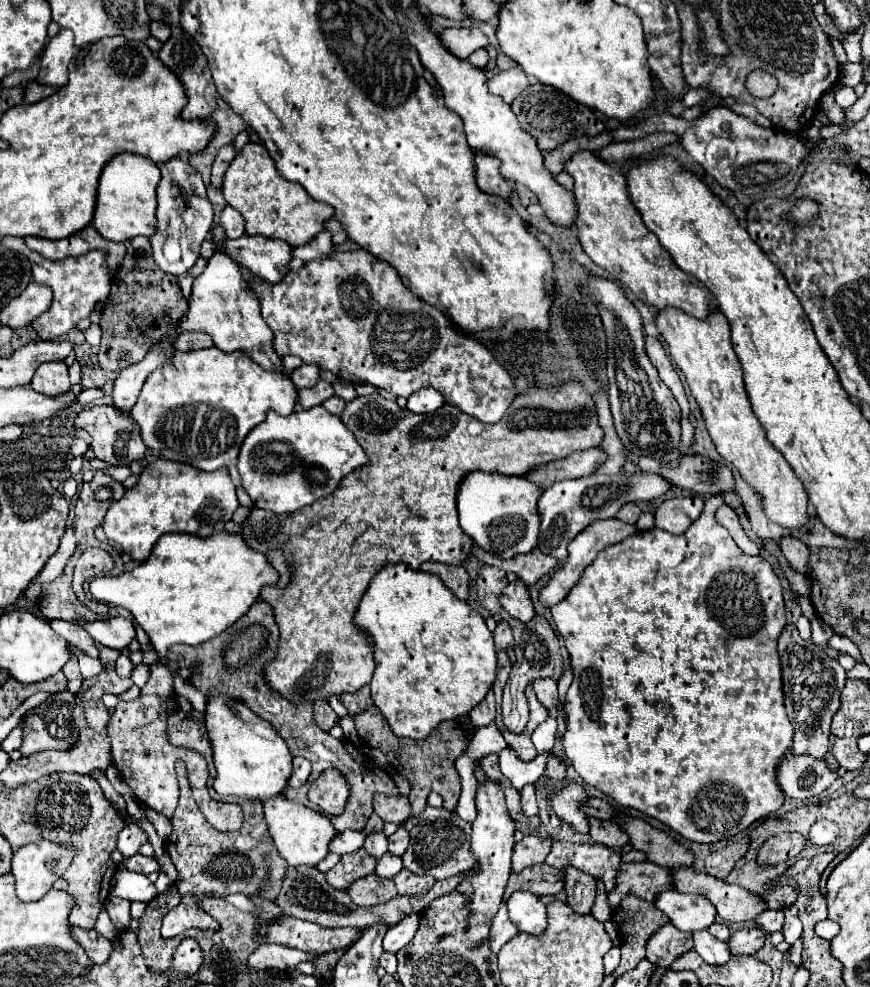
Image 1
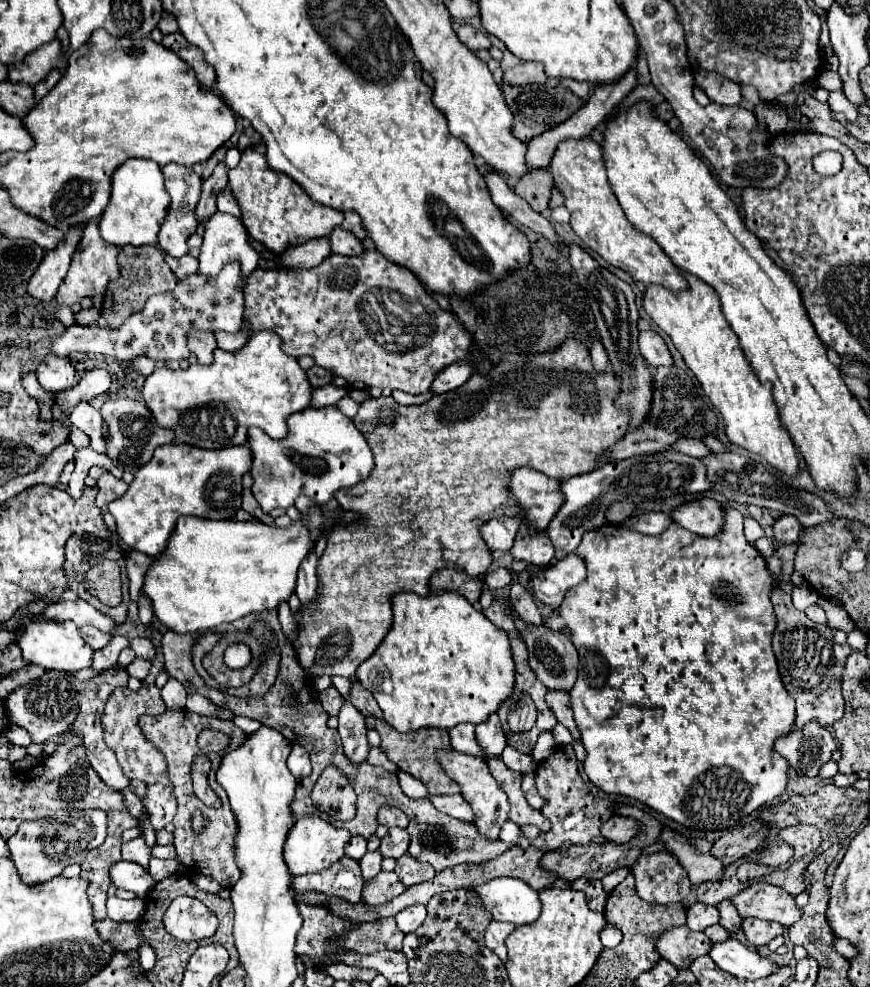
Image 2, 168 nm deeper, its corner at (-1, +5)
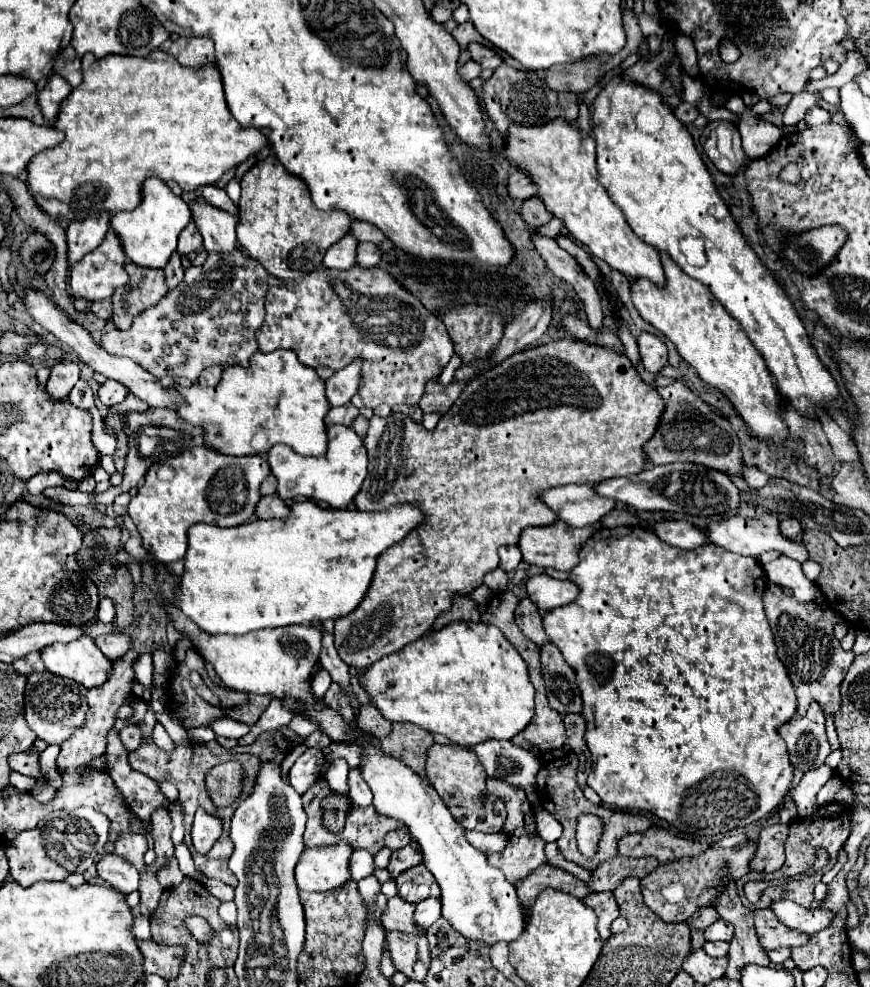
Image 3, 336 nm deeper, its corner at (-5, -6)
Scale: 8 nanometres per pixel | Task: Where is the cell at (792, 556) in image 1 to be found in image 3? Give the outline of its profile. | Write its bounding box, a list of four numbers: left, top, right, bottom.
[780,519,802,539]

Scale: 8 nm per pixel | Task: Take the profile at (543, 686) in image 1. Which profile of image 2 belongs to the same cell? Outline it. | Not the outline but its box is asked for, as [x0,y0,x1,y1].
[546,690,580,740]

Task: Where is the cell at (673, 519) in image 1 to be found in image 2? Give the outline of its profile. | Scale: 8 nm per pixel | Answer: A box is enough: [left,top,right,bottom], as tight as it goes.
[670,498,722,536]

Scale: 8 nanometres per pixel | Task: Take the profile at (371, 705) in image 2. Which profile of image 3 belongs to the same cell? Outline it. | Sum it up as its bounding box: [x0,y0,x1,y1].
[356,705,392,739]

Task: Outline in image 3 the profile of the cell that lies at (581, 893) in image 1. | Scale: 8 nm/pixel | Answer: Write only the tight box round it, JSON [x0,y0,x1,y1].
[584,891,618,941]

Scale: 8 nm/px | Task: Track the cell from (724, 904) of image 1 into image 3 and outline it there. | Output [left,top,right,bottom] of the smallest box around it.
[772,901,834,935]

